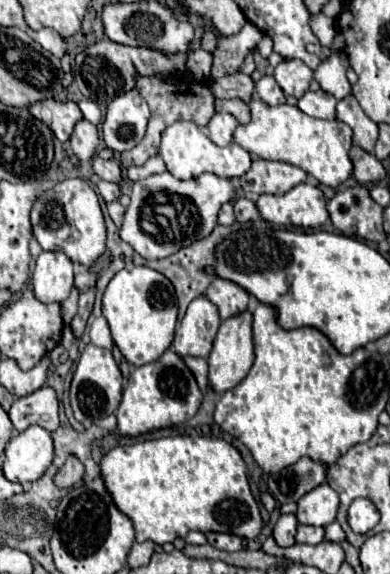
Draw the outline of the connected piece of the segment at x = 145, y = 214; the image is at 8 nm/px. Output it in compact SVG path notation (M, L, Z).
M168 172L148 176L146 180L138 180L132 188L132 202L124 214L120 238L146 260L166 258L180 248L210 236L218 224L220 206L232 202L234 196L234 180L216 174L202 174L194 180L178 180Z

